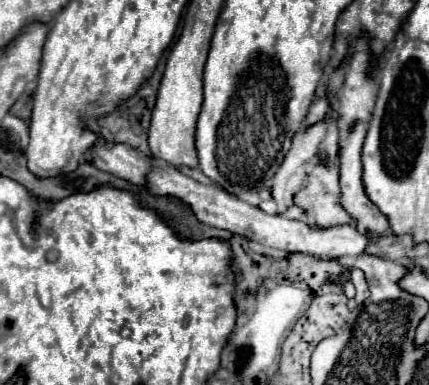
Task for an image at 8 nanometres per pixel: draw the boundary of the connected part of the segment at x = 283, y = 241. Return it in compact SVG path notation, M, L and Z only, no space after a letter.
M99 138L97 144L91 148L93 152L93 164L115 176L121 180L127 180L135 186L143 186L147 188L149 194L153 196L171 196L177 198L179 202L187 204L191 208L191 212L195 214L195 218L207 226L215 226L215 228L223 228L229 230L231 234L243 236L247 240L259 242L263 246L269 248L277 248L277 250L285 250L285 252L305 252L317 258L343 258L343 256L357 256L363 254L365 246L367 246L367 238L363 238L355 226L333 226L331 230L315 230L311 226L307 226L301 220L287 220L285 216L269 216L263 214L259 208L249 206L247 202L229 196L225 190L217 188L217 186L203 186L199 182L195 182L193 178L181 174L175 168L167 168L167 166L157 166L147 158L137 156L131 148L123 146L123 144L115 144L113 148L107 148L105 138Z

